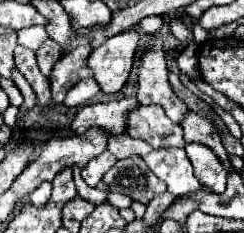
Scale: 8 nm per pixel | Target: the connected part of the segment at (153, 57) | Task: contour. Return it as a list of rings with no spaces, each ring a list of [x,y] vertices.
[[[155,42],[155,46],[147,50],[147,54],[143,54],[143,62],[139,68],[137,98],[141,104],[163,106],[167,116],[177,124],[189,114],[189,108],[175,96],[167,80],[167,62],[161,50],[161,42]]]

